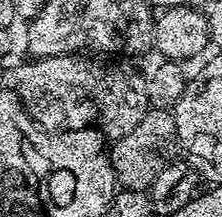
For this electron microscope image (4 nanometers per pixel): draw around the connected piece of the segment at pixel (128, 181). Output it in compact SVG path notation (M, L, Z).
M148 107L141 122L129 134L116 139L110 145L109 155L115 183L120 189L129 192L147 192L165 167L180 155L179 135L174 111L166 108Z

